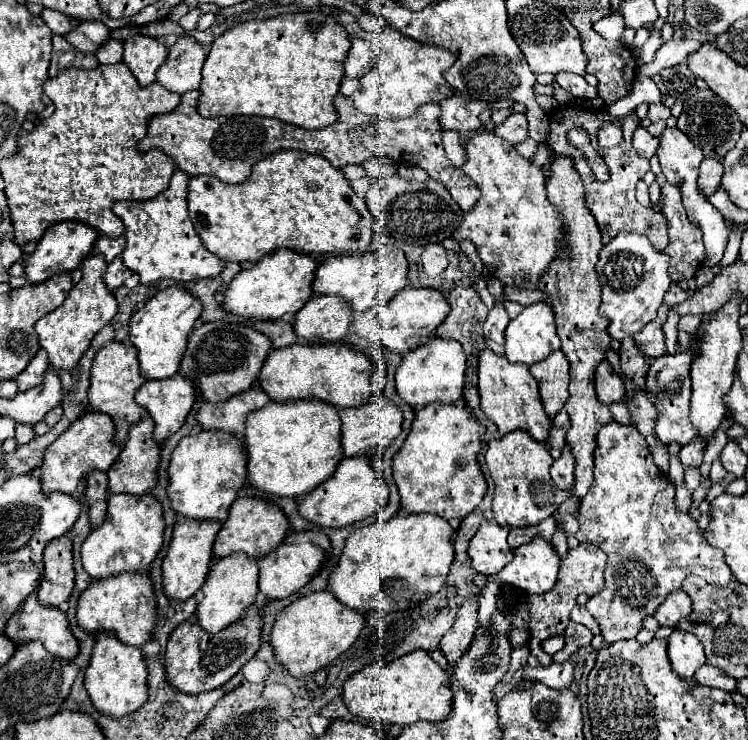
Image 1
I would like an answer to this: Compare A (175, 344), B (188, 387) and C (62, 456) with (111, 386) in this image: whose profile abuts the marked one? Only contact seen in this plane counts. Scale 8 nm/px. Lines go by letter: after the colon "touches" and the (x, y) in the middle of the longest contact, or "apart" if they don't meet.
A: touches (138, 362)
B: touches (138, 403)
C: touches (113, 426)

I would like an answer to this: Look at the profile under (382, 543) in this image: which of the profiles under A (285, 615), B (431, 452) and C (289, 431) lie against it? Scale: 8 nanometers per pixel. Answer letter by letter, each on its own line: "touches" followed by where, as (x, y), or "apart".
A: touches (344, 603)
B: touches (425, 514)
C: apart

